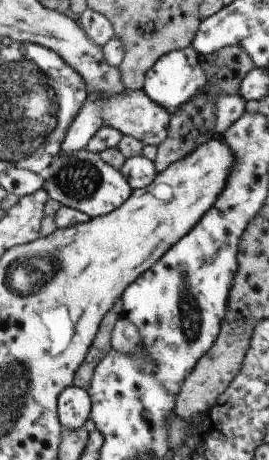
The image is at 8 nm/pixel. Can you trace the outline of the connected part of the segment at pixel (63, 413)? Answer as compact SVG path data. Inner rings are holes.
M71 385L58 398L58 417L63 430L80 429L90 418L92 402L89 393Z

